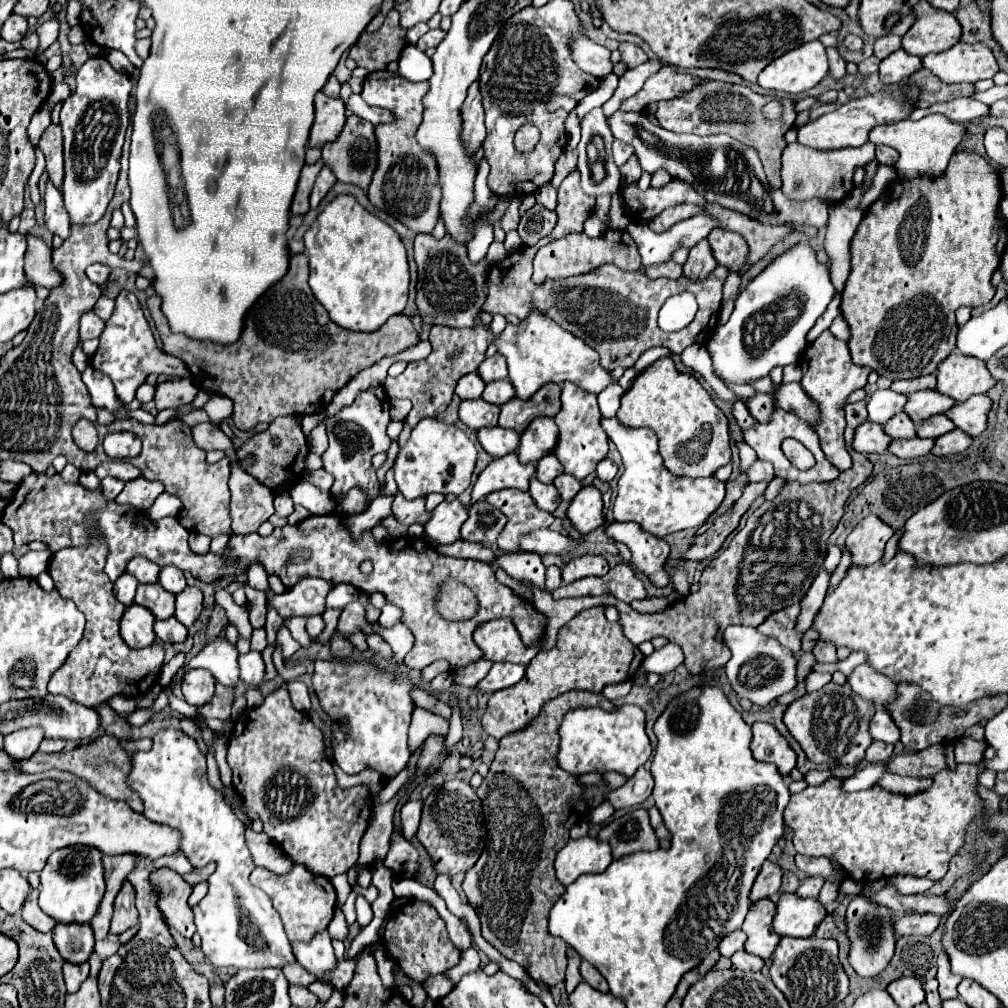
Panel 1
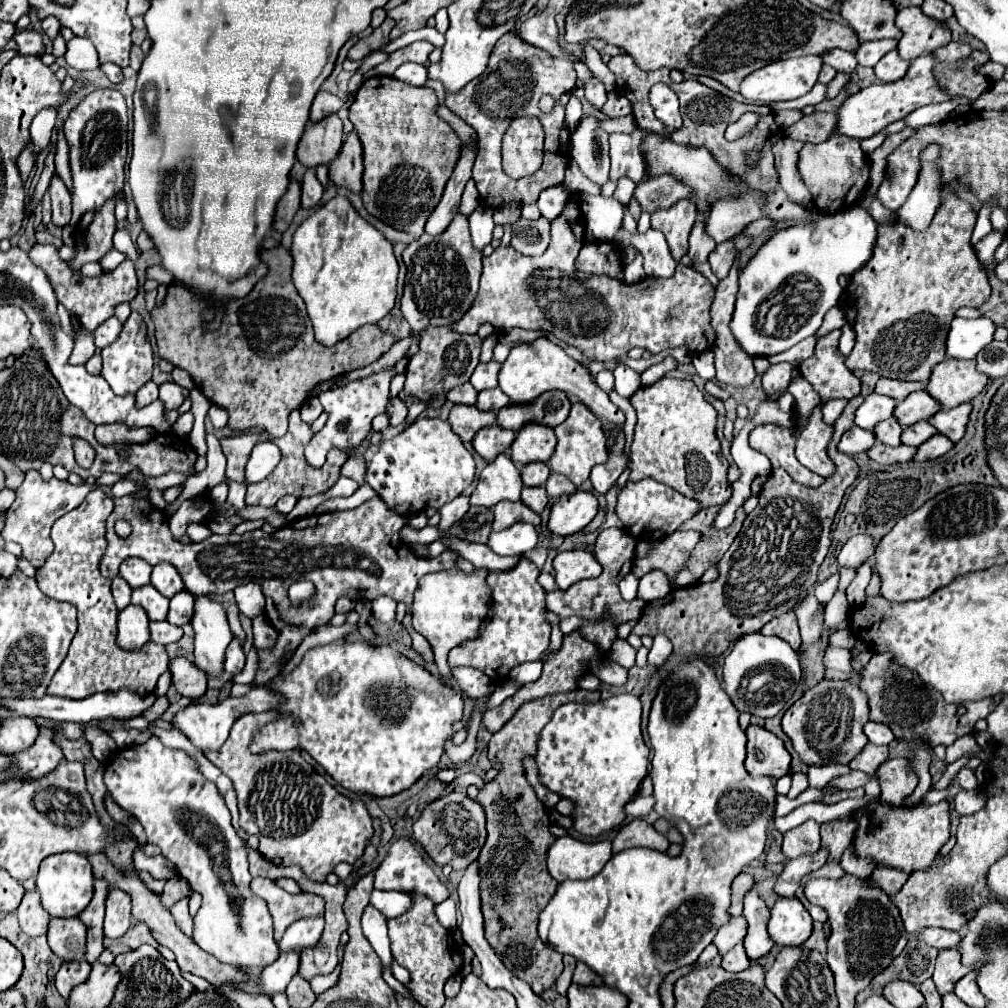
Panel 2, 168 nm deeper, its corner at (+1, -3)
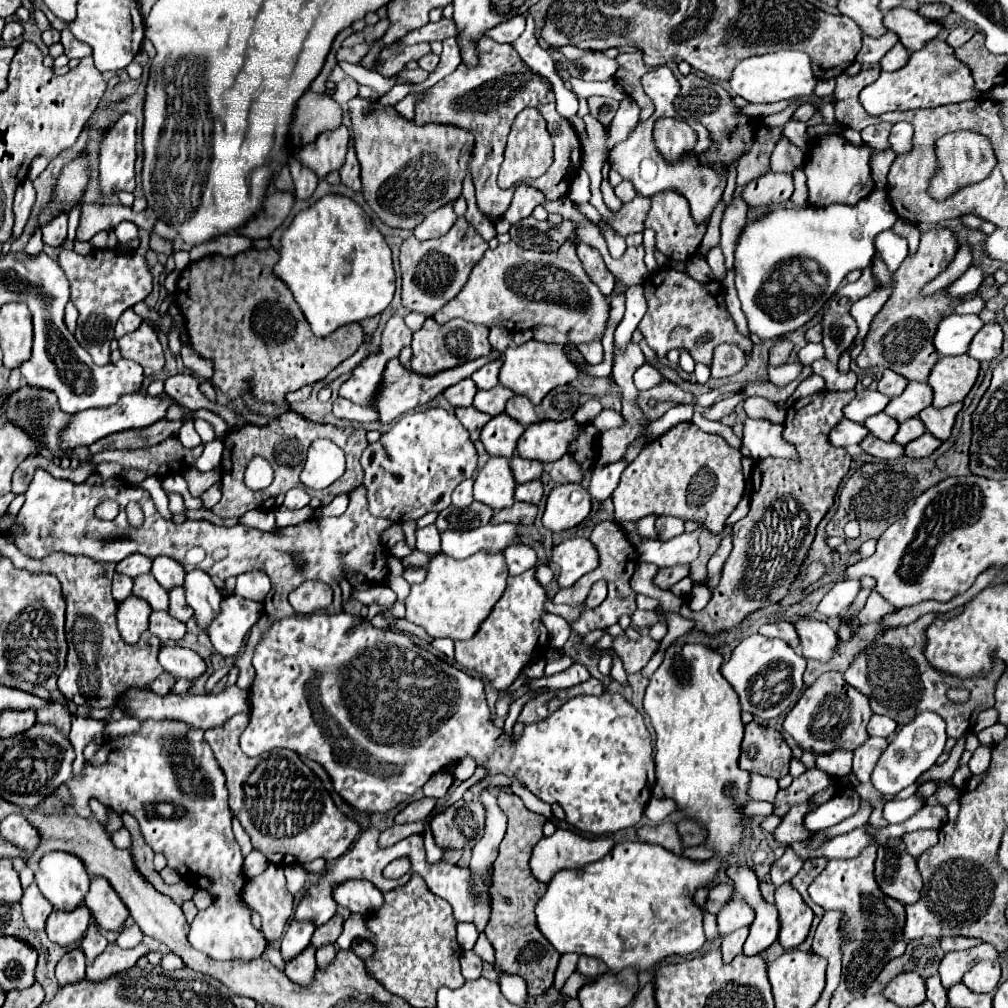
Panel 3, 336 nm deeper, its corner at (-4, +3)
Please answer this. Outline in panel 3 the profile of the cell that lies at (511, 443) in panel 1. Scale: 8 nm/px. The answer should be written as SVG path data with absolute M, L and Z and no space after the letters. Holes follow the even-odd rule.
M500 413L492 417L488 425L484 425L480 433L480 441L484 443L488 455L512 457L522 433L524 433L524 427L518 421L512 421L506 413Z

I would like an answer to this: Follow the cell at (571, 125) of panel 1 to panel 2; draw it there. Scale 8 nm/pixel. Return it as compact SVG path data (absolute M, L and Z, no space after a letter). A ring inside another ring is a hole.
M571 95L569 103L567 103L567 107L565 107L565 121L567 121L569 127L573 127L579 119L581 119L581 103L579 103L577 97Z

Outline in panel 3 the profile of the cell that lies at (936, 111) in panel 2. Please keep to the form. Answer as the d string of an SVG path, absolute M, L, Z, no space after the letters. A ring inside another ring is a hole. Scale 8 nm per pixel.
M900 121L892 127L892 133L890 133L890 147L894 149L894 153L902 155L906 153L910 147L904 147L904 143L910 143L912 139L912 125L908 121Z

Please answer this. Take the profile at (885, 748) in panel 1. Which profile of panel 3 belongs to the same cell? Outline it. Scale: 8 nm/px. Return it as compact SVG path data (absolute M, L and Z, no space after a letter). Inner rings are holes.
M870 737L864 745L860 745L854 751L854 773L860 783L870 783L872 769L876 767L876 761L880 759L880 753L888 747L888 739L882 737Z

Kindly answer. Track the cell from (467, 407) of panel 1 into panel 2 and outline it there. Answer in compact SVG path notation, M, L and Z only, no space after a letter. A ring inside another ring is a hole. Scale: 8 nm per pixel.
M453 405L451 413L449 413L449 423L451 423L453 431L461 437L461 441L467 443L473 439L473 435L479 429L493 425L495 417L497 415L493 411L479 411L479 409L475 409L475 405L471 405L471 407Z

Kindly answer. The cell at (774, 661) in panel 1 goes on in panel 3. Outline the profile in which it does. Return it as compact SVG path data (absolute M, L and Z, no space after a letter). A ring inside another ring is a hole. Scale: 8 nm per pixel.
M754 633L732 651L732 657L722 665L722 675L738 693L742 711L748 711L760 719L772 719L798 701L804 685L804 669L806 659L800 657L788 643Z

